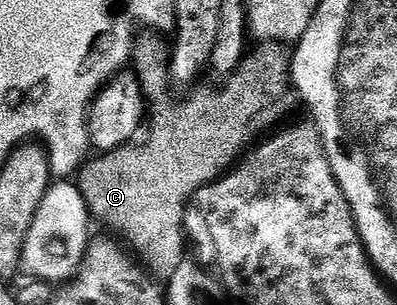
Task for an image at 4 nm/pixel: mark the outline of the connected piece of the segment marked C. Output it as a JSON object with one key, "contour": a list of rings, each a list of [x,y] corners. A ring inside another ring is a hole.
{"contour":[[[145,33],[141,40],[131,47],[132,70],[135,72],[141,91],[145,94],[146,104],[151,105],[151,114],[147,119],[149,136],[141,148],[126,145],[118,151],[98,154],[82,166],[75,182],[83,193],[90,216],[97,219],[132,254],[150,276],[167,281],[186,262],[185,255],[185,206],[192,204],[197,192],[228,175],[239,160],[256,144],[264,140],[274,129],[286,122],[285,118],[293,111],[294,91],[257,91],[257,83],[281,83],[291,79],[291,55],[284,46],[263,45],[259,51],[242,62],[241,66],[224,80],[218,91],[205,87],[202,91],[193,89],[182,103],[173,103],[169,60],[171,47],[164,43],[157,33]]]}

